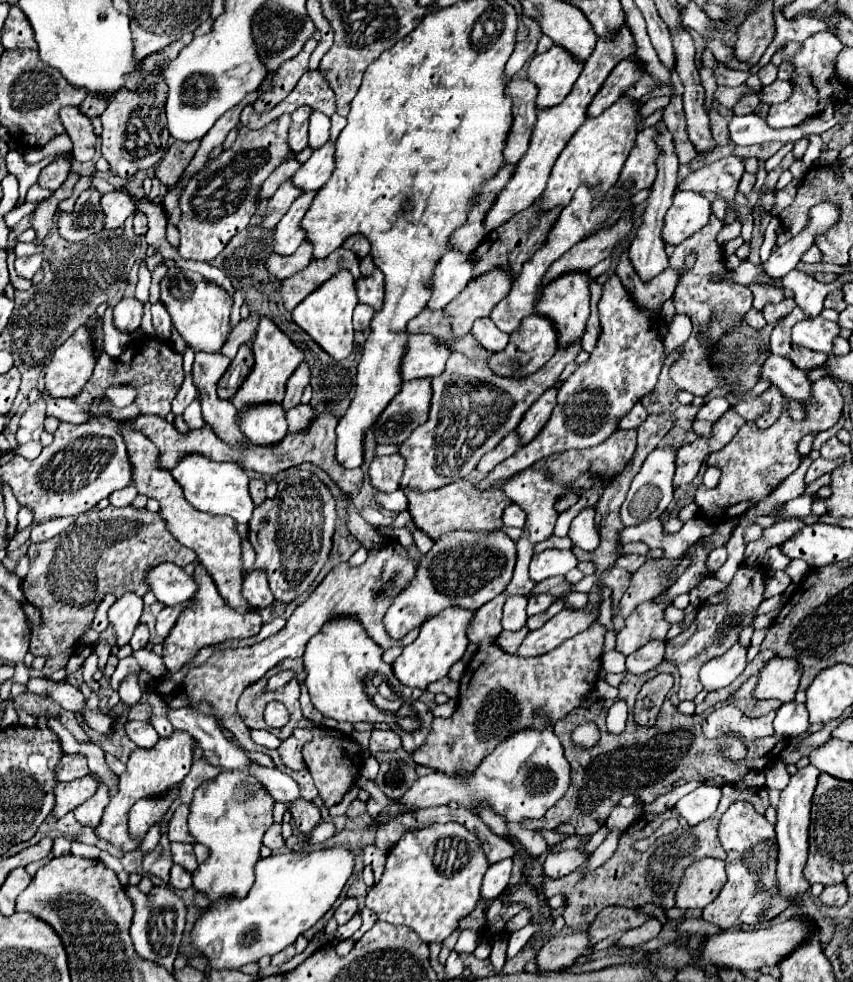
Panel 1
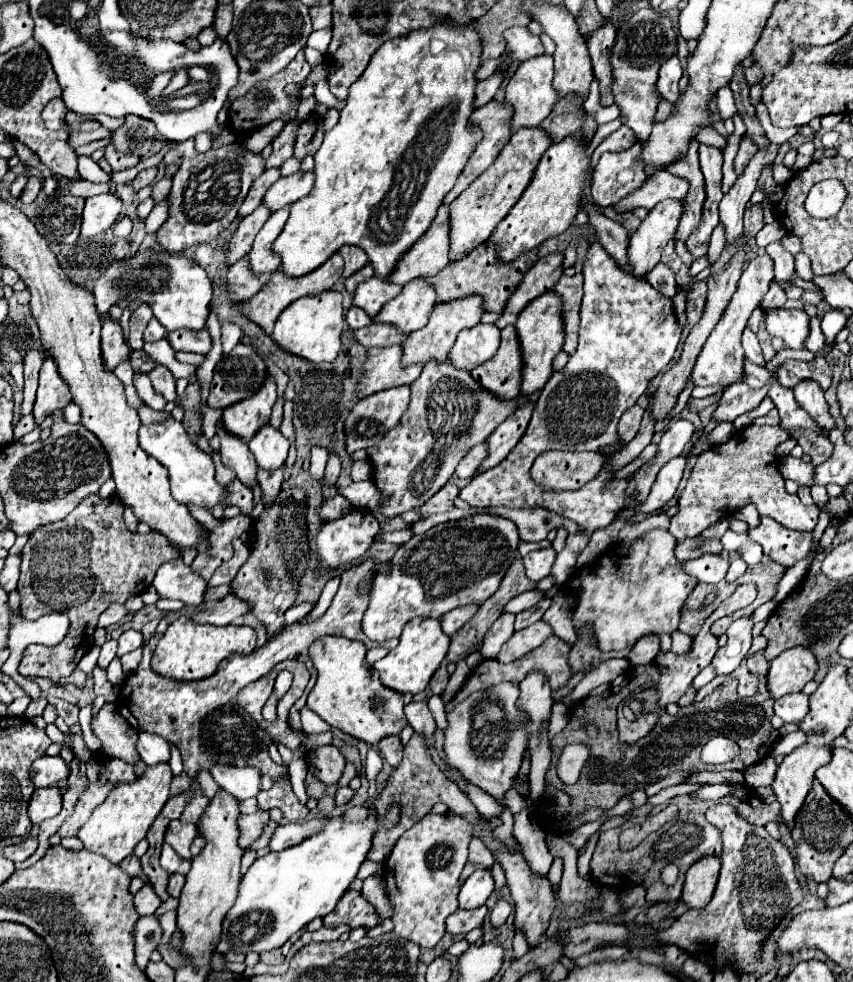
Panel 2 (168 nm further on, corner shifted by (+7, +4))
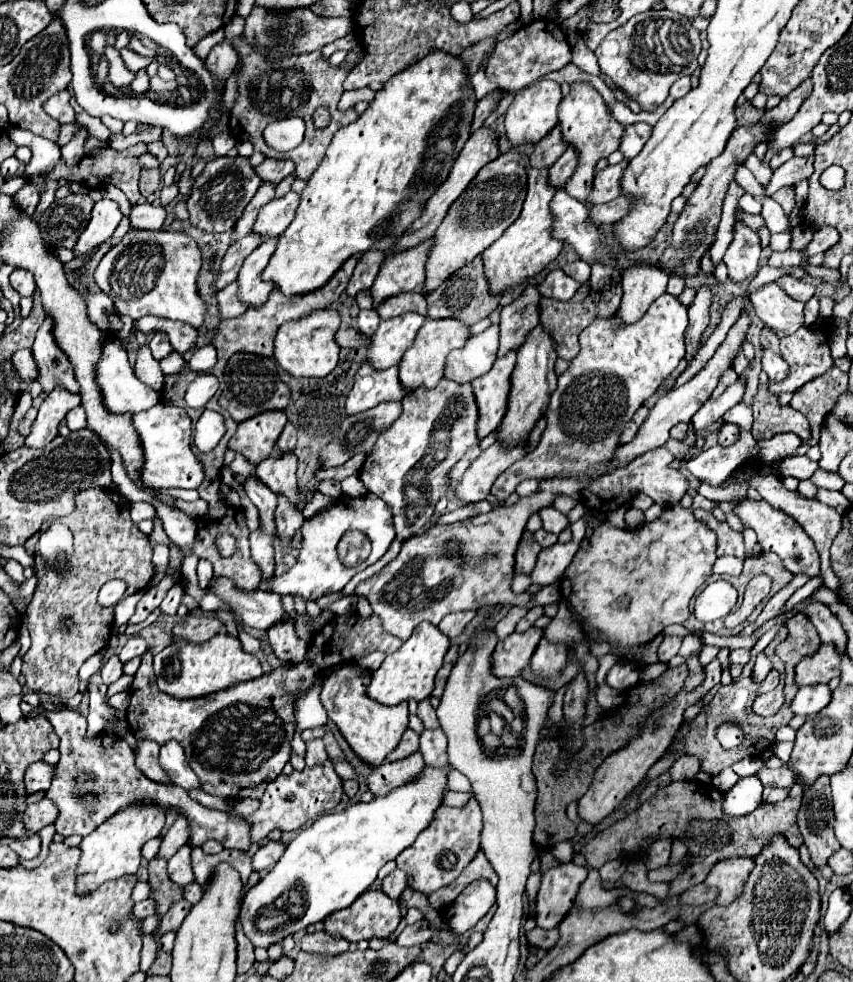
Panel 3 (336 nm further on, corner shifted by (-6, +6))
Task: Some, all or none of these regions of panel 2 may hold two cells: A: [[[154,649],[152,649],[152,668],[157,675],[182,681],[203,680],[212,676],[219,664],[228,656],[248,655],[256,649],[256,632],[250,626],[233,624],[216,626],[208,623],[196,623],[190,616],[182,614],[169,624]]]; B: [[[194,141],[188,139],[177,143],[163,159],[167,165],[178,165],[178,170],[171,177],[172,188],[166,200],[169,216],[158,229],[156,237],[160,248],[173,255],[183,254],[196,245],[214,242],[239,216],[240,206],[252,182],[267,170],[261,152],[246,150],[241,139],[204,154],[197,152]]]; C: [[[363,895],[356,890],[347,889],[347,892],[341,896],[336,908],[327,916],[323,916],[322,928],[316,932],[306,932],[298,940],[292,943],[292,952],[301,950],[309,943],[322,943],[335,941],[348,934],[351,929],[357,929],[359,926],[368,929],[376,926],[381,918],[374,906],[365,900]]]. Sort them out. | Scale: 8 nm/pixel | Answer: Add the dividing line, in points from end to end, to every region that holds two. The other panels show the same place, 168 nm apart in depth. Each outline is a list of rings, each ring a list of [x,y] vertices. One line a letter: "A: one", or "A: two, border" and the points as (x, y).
A: one
B: one
C: two, border (323, 926), (331, 927), (344, 923), (351, 928)

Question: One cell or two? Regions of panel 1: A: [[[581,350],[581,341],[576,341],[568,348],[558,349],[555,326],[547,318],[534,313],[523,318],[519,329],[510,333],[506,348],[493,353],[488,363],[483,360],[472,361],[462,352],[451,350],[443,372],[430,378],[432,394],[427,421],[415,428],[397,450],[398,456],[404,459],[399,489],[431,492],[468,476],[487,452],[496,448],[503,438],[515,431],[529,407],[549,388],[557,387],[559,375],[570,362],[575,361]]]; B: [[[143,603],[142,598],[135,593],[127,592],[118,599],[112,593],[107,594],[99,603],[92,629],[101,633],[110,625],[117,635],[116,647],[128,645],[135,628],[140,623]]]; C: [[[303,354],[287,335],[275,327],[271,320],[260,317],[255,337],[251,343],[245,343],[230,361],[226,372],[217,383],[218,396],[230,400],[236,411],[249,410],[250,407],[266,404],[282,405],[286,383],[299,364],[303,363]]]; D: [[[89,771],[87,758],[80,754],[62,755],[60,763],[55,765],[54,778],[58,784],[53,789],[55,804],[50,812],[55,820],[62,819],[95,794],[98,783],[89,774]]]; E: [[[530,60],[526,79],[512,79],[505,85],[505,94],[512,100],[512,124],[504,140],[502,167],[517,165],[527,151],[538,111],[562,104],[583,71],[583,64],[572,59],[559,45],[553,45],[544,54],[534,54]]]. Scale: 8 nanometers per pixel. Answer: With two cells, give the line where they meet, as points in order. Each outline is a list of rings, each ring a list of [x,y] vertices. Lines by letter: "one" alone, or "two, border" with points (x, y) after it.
A: two, border (558, 349), (539, 369), (522, 378), (499, 376), (487, 366), (488, 363)
B: two, border (118, 599), (107, 610), (110, 624)
C: two, border (251, 343), (254, 358), (253, 366), (230, 401)
D: two, border (89, 774), (71, 781), (58, 783)
E: two, border (526, 79), (536, 88), (534, 103), (538, 110)

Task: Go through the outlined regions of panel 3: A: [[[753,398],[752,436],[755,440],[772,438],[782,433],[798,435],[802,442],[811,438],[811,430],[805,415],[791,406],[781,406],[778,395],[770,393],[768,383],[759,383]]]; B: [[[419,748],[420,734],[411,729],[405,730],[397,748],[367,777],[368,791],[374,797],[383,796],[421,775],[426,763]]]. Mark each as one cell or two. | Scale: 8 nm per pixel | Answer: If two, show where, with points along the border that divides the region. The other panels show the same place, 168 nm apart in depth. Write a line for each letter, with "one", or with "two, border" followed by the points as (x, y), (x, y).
A: one
B: two, border (418, 751), (395, 761), (385, 761)

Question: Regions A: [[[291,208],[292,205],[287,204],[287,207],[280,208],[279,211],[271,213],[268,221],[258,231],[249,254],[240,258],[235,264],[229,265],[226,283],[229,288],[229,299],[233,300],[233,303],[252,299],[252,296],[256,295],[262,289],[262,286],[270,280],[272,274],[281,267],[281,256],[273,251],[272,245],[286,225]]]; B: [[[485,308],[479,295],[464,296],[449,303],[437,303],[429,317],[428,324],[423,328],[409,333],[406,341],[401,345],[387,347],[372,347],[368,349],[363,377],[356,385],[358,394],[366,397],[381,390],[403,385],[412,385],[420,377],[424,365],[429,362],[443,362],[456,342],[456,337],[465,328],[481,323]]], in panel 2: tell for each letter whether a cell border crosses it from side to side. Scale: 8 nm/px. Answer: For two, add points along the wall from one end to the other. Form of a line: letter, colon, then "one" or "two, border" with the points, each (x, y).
A: two, border (248, 255), (248, 266), (254, 273), (274, 271)
B: two, border (401, 345), (401, 363), (403, 365), (407, 366), (413, 363), (423, 365)

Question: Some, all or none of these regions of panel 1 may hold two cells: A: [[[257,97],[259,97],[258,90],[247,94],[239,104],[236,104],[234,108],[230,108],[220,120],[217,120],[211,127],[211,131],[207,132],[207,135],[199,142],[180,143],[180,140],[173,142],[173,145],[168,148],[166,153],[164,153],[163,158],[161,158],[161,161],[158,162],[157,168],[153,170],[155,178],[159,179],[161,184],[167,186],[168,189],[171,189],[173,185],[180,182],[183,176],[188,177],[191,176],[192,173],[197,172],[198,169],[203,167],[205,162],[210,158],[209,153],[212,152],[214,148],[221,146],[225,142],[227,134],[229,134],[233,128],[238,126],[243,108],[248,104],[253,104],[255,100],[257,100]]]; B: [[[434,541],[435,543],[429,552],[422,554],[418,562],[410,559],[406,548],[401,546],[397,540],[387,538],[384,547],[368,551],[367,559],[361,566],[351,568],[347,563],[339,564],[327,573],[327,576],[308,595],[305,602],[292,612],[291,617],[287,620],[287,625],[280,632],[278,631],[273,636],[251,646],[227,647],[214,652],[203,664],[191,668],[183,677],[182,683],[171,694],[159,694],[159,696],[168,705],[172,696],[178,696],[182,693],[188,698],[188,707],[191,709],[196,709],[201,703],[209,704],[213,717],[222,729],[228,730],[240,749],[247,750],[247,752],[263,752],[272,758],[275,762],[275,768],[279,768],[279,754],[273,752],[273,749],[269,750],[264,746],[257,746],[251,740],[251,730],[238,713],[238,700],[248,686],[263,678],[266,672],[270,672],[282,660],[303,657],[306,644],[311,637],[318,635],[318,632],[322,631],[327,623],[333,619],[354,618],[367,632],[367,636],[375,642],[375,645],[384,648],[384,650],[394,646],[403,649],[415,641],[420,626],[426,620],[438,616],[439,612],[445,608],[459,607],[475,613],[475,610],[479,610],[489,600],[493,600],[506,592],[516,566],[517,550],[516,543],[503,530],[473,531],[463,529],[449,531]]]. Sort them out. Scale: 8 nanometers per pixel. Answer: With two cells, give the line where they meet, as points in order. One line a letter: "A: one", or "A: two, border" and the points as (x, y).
A: two, border (199, 142), (196, 152), (183, 170), (184, 175)
B: two, border (417, 562), (414, 575), (394, 596), (382, 616), (382, 625), (393, 639), (418, 629)

